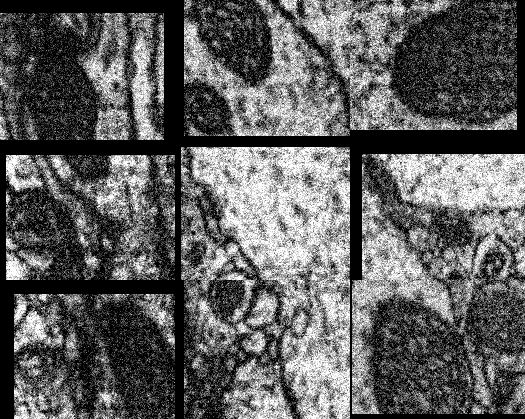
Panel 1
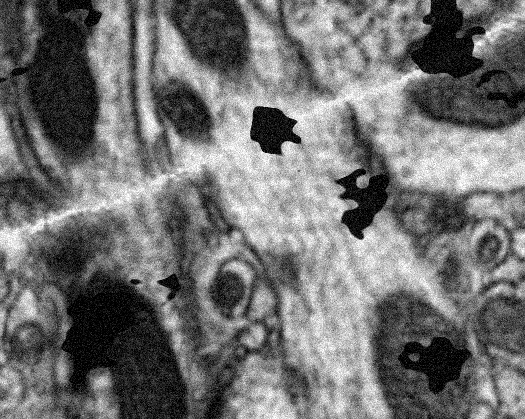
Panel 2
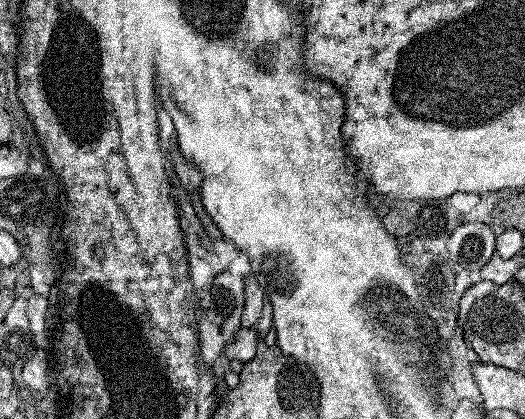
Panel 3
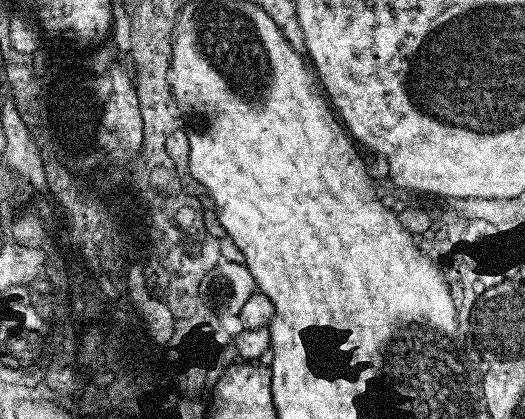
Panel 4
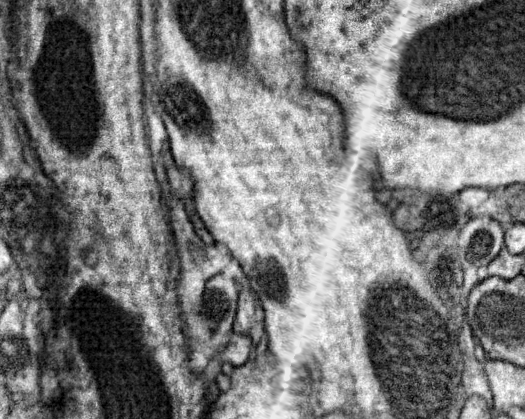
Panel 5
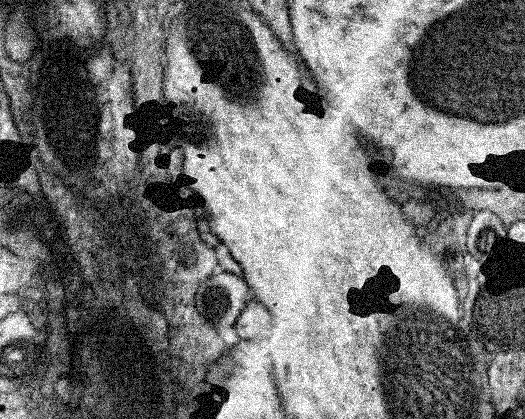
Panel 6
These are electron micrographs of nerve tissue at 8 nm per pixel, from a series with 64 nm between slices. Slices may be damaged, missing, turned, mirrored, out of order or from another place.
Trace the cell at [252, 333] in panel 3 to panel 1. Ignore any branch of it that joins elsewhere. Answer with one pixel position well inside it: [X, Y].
[256, 344]

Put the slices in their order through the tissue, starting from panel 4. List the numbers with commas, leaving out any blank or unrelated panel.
4, 6, 1, 2, 5, 3

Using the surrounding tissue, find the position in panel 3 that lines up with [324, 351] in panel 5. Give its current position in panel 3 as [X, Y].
[325, 366]

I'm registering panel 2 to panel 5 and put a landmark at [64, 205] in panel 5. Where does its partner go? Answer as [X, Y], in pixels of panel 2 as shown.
[61, 204]

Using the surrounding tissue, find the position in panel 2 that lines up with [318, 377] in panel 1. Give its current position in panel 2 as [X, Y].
[318, 371]

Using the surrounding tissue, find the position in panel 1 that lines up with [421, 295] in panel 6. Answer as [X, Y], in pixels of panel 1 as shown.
[417, 299]

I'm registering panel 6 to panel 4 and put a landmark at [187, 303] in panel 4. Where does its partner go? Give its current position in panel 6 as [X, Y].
[182, 312]

